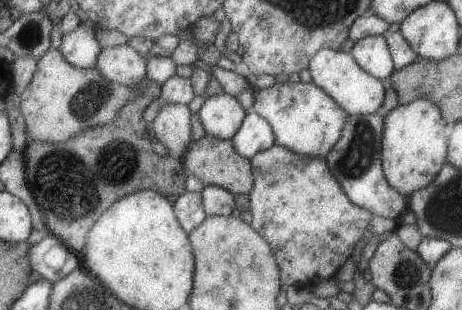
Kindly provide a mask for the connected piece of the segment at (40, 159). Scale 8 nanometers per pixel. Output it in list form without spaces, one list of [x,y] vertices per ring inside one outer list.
[[[146,76],[133,86],[135,94],[118,110],[115,120],[106,128],[88,128],[70,137],[65,142],[30,141],[24,148],[28,187],[37,201],[35,212],[39,213],[47,227],[47,232],[56,236],[72,251],[83,251],[87,233],[99,215],[109,205],[138,190],[159,191],[165,196],[181,196],[187,191],[185,183],[188,172],[181,158],[170,155],[160,156],[152,150],[154,137],[146,127],[143,113],[145,109],[161,97],[162,85]]]

